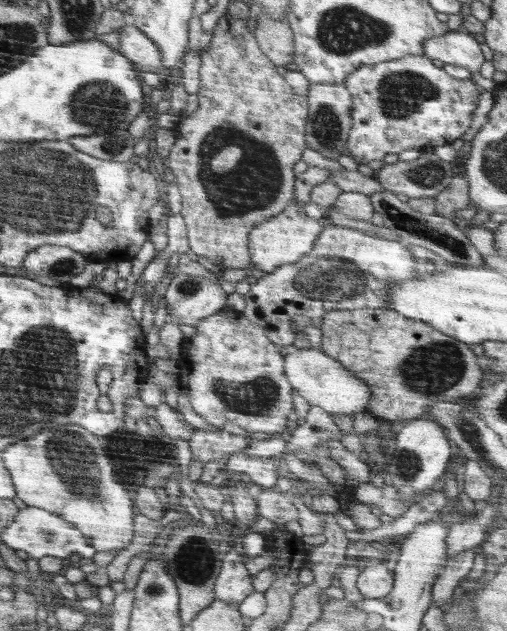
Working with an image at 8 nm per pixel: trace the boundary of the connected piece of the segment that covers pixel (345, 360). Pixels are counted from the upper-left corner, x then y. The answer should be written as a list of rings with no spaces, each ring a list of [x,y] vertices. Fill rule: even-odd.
[[[388,308],[330,311],[324,314],[320,328],[322,331],[322,353],[336,357],[341,364],[367,382],[372,390],[369,411],[386,422],[411,421],[421,418],[438,402],[450,402],[465,398],[474,392],[482,382],[484,374],[476,366],[476,356],[468,346],[454,337],[446,336],[420,320],[410,320]]]

